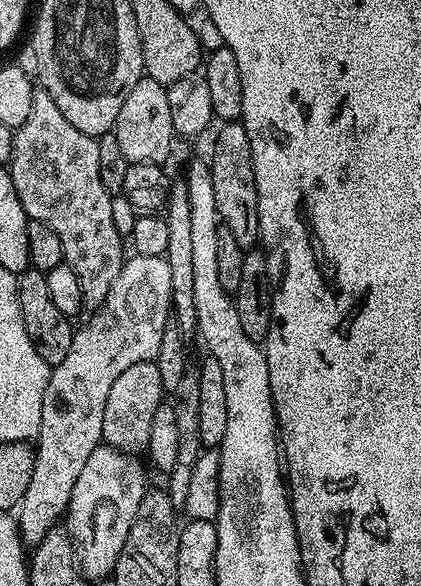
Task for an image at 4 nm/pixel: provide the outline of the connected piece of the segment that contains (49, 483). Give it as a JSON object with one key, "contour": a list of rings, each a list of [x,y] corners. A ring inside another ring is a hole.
{"contour":[[[133,254],[131,257],[125,258],[124,268],[118,273],[118,277],[114,277],[114,285],[110,285],[110,293],[106,297],[106,301],[101,307],[95,308],[91,312],[92,315],[88,319],[88,323],[84,323],[75,328],[70,341],[70,353],[66,353],[66,357],[62,357],[62,361],[58,361],[48,372],[48,384],[46,385],[46,393],[42,393],[42,425],[40,432],[36,434],[34,440],[34,450],[36,452],[36,460],[34,461],[34,473],[30,473],[30,485],[26,485],[26,493],[22,497],[18,514],[16,515],[16,524],[20,527],[20,540],[29,548],[35,549],[38,544],[46,537],[46,533],[50,533],[50,529],[57,526],[56,519],[65,514],[70,501],[70,493],[74,493],[74,484],[78,482],[78,476],[82,473],[82,468],[86,465],[86,460],[90,457],[90,453],[94,453],[94,449],[101,446],[102,443],[102,413],[106,413],[106,397],[110,397],[110,385],[114,385],[114,381],[118,381],[121,373],[126,373],[126,369],[130,369],[130,365],[138,365],[139,363],[151,363],[158,357],[158,351],[162,349],[162,337],[166,333],[166,329],[170,325],[173,318],[172,310],[172,286],[170,285],[170,265],[165,256],[158,257],[142,257]]]}

